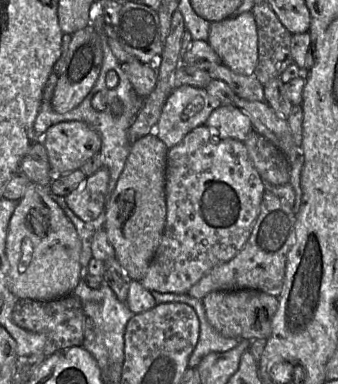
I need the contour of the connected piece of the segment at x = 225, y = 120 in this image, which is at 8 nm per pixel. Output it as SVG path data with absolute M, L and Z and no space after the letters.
M221 105L211 113L205 125L220 138L231 138L243 143L254 130L249 116L236 105Z

